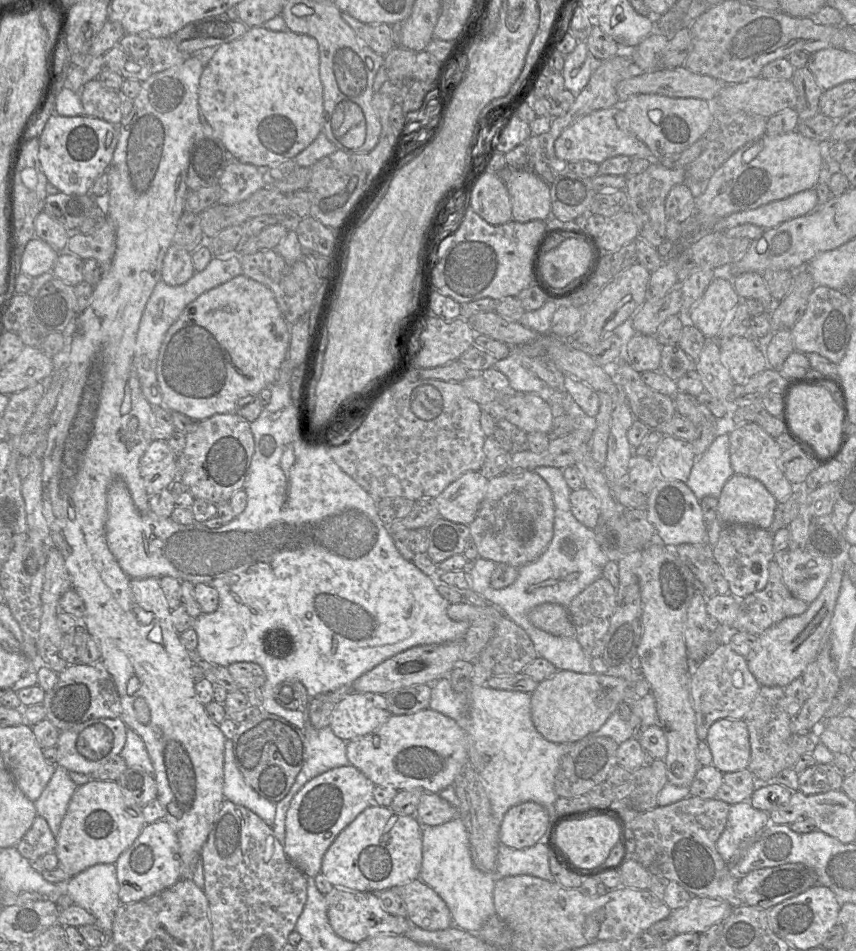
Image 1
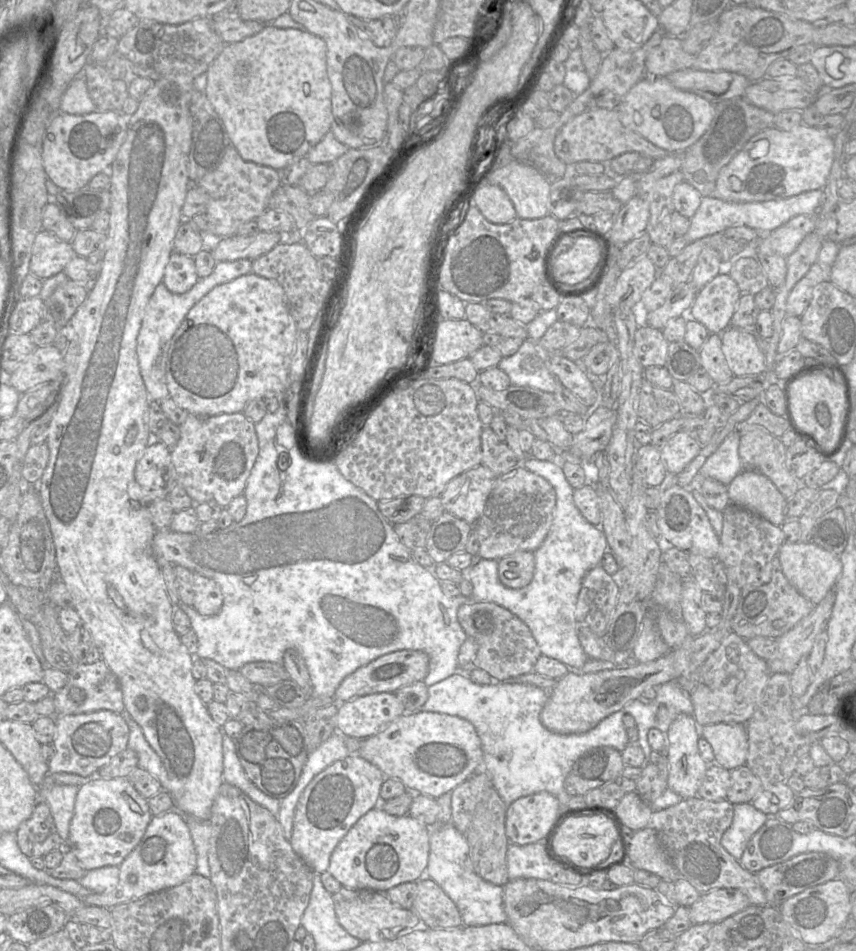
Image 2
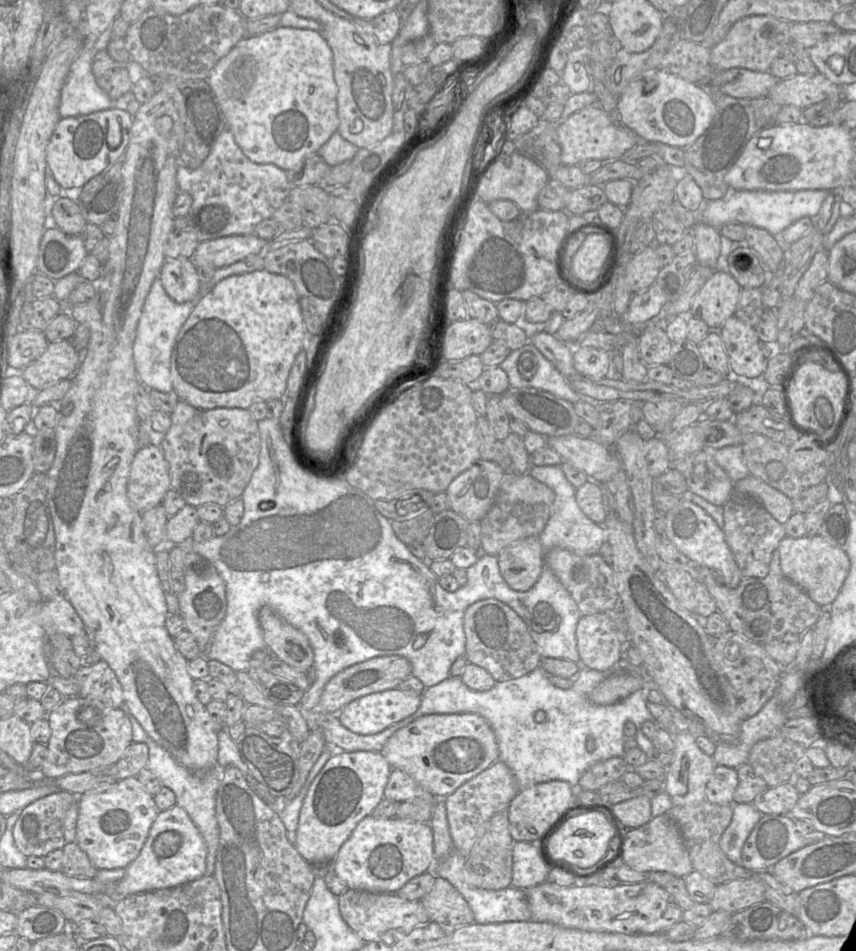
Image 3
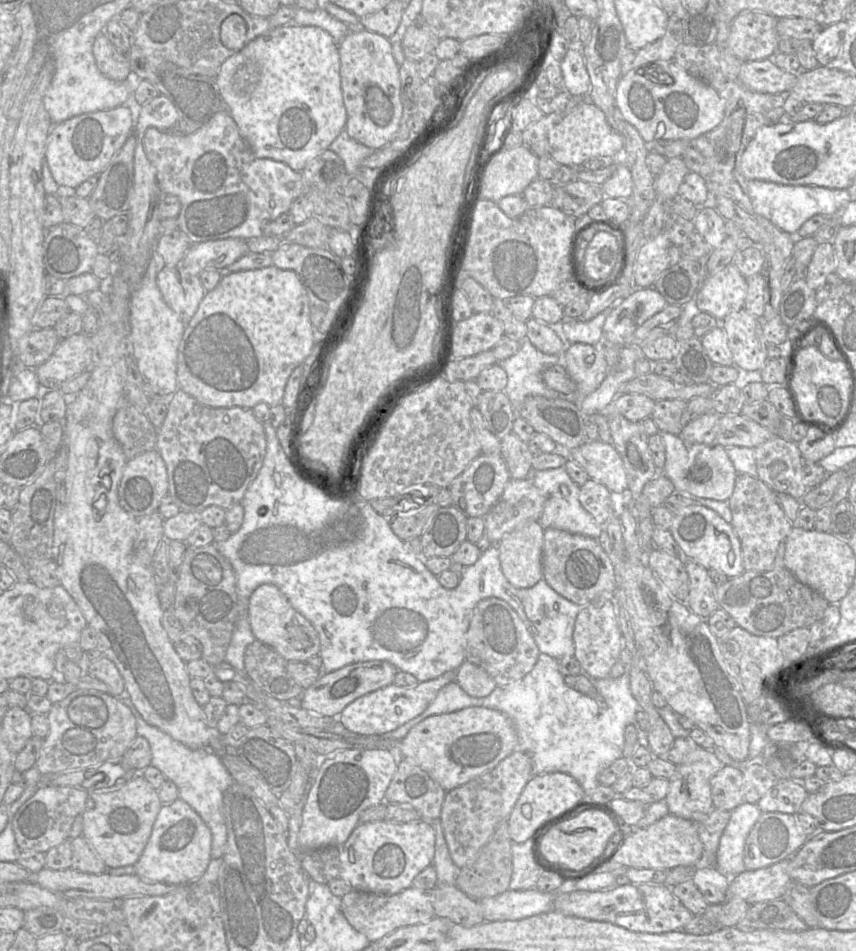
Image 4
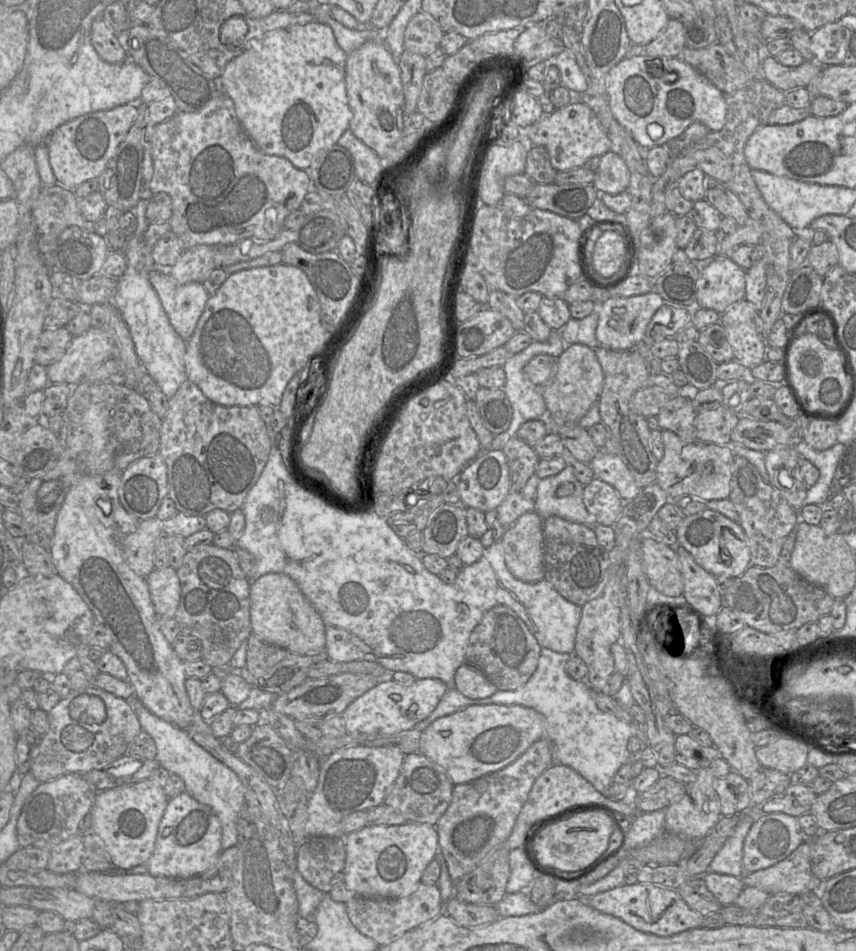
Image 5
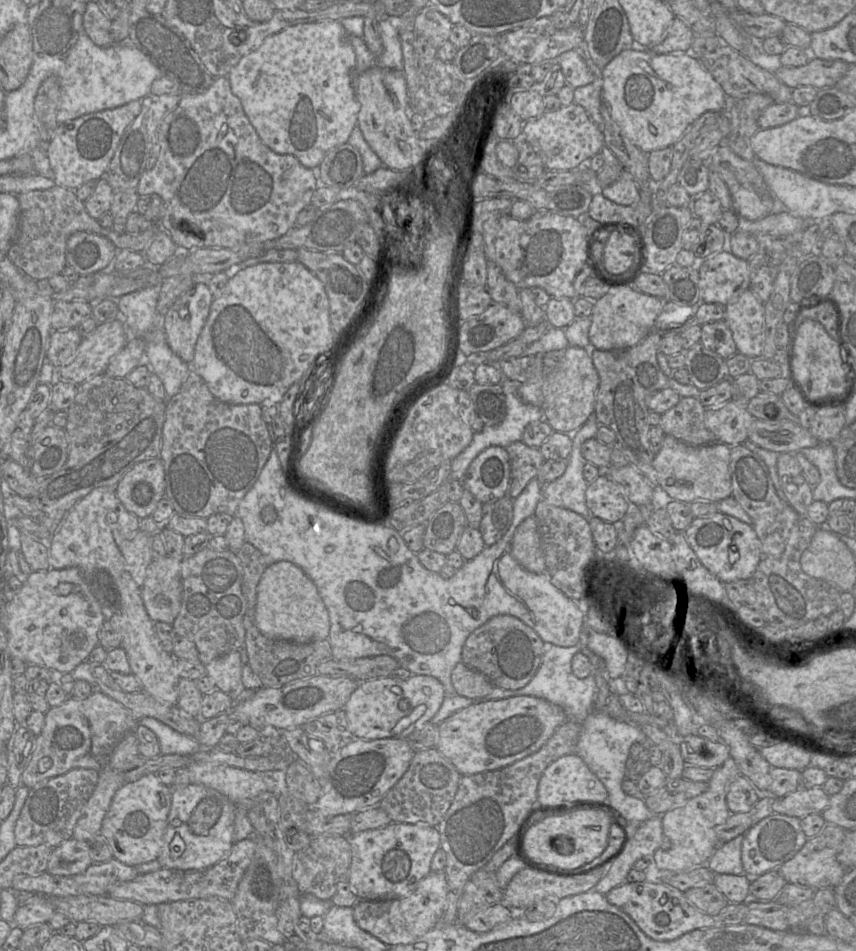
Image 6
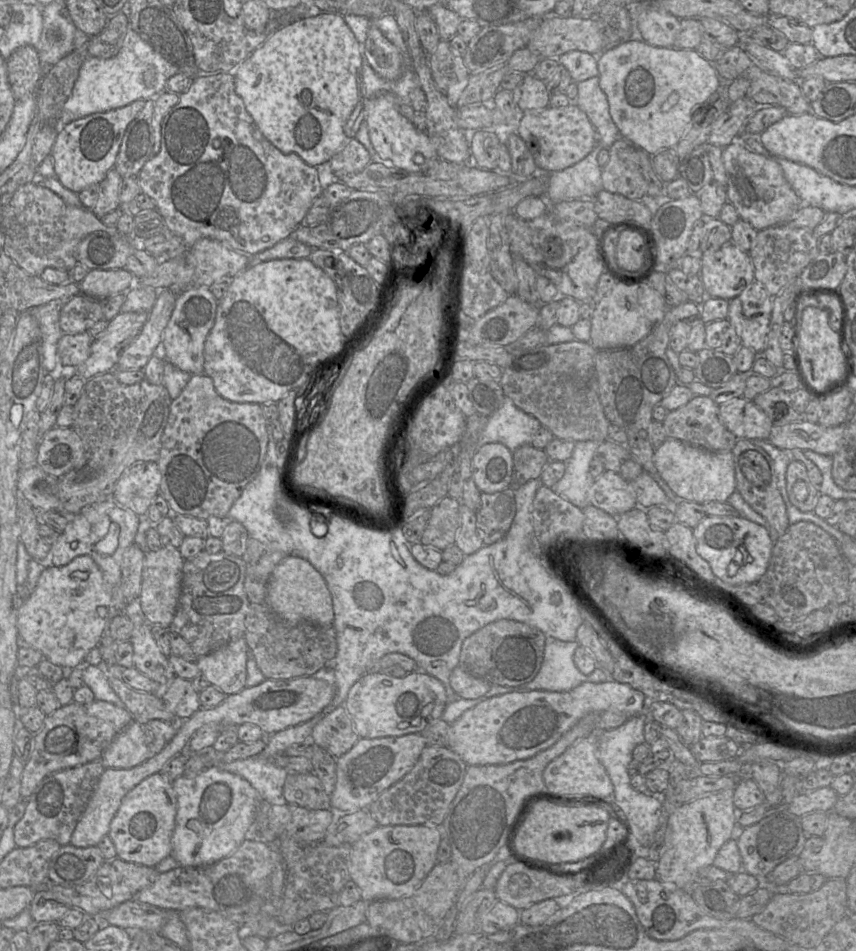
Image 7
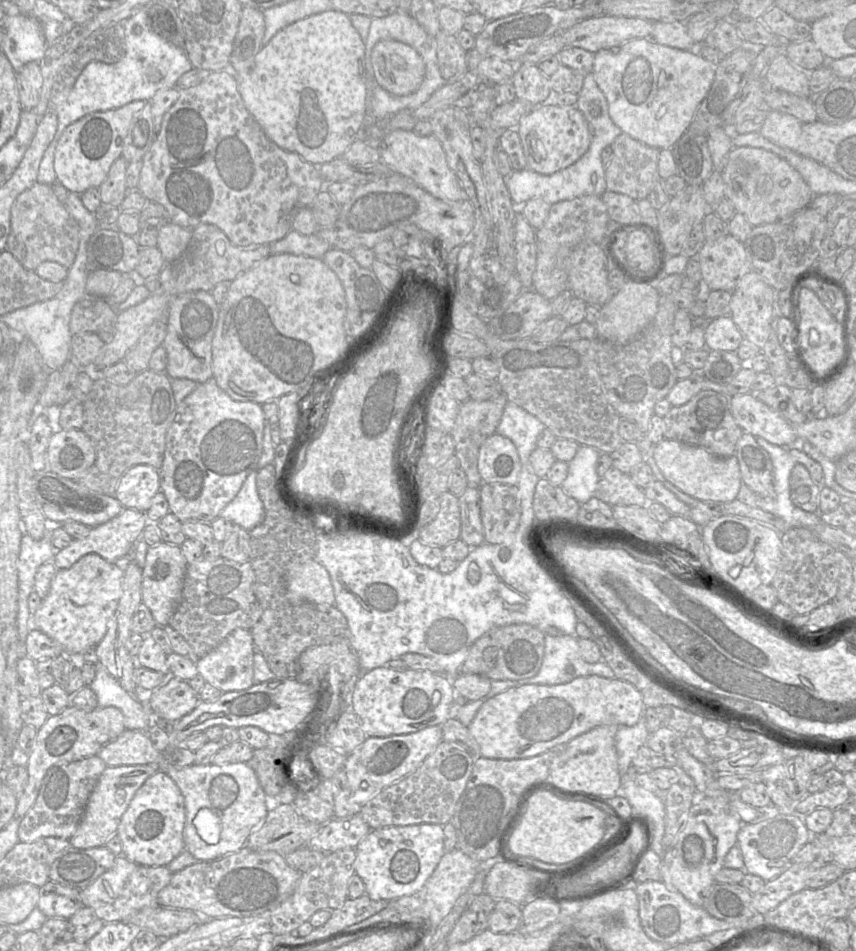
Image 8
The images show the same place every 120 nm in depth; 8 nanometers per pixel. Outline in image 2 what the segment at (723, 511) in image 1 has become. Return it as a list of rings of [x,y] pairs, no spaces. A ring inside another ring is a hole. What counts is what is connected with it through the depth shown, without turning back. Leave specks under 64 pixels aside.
[[[743,470],[728,485],[727,491],[730,505],[745,508],[779,527],[786,521],[787,499],[779,492],[771,480],[763,474],[756,471]]]

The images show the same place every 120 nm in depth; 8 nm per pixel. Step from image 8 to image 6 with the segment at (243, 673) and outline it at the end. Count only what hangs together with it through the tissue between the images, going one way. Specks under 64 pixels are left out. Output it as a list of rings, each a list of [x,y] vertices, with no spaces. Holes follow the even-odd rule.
[[[232,651],[205,665],[206,675],[213,679],[216,689],[226,693],[234,701],[245,689],[242,683],[240,651]]]

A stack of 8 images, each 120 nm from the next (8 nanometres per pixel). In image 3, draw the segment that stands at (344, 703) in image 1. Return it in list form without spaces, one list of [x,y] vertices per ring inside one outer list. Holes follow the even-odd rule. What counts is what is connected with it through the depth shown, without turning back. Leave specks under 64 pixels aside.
[[[398,688],[368,694],[352,701],[338,713],[340,723],[348,730],[361,734],[377,734],[396,722],[399,722],[417,711],[422,695],[406,693]]]

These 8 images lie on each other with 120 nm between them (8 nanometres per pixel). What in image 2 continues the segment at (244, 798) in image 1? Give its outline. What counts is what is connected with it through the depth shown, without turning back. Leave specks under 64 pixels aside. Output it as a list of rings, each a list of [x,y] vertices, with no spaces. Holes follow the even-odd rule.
[[[223,733],[223,781],[242,790],[257,804],[277,817],[281,800],[263,793],[247,777],[235,749],[235,741]]]

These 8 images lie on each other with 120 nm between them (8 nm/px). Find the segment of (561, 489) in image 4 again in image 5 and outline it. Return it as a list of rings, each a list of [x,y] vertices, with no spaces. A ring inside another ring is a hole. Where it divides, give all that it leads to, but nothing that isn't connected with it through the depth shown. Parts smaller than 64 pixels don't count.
[[[568,464],[558,474],[543,479],[533,474],[520,493],[523,497],[534,500],[534,511],[542,519],[558,516],[570,522],[593,527],[598,523],[583,503],[583,491],[584,485],[575,477],[573,466]],[[564,482],[571,482],[574,492],[569,496],[559,497],[557,489]]]

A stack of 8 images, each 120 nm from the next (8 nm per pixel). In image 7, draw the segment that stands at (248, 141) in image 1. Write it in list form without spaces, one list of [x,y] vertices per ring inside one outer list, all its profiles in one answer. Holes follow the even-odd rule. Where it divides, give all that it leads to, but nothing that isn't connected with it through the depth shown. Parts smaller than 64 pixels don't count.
[[[315,10],[309,13],[311,16],[293,19],[274,31],[233,74],[235,91],[263,136],[282,153],[295,153],[305,163],[316,167],[328,162],[355,137],[364,120],[364,97],[360,43],[344,18]]]

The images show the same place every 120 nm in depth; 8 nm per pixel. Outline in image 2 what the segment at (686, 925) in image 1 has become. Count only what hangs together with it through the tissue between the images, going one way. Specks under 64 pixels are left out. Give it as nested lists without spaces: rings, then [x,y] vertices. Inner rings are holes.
[[[714,889],[702,894],[689,906],[689,917],[693,925],[719,923],[750,906],[748,897],[737,889]]]

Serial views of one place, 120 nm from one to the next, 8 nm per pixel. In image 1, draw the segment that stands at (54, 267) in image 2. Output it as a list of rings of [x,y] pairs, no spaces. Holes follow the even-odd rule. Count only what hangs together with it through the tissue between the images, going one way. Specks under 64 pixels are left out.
[[[34,237],[27,243],[21,256],[21,272],[31,278],[50,272],[59,253],[44,240]]]

